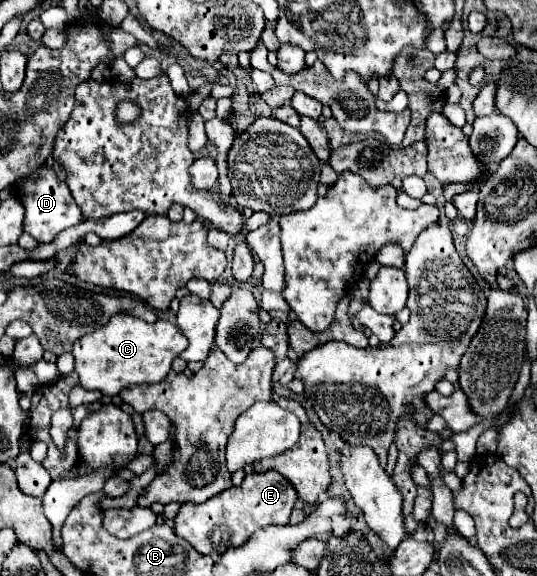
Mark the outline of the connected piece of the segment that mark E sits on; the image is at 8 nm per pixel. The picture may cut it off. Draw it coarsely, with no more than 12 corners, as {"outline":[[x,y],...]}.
{"outline":[[276,471],[248,473],[174,531],[202,555],[288,525],[296,489]]}

